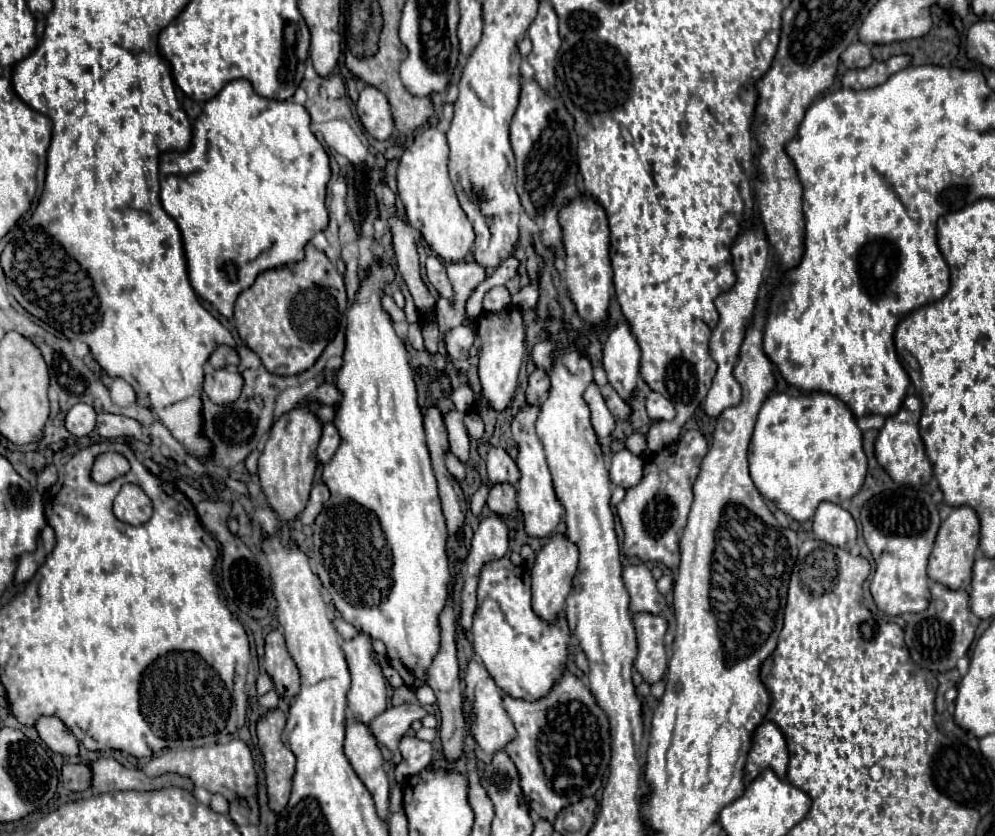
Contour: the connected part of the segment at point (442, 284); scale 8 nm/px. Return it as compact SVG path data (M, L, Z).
M429 256L429 258L427 258L425 268L427 268L429 282L435 286L435 290L437 290L441 296L445 296L445 298L453 300L453 288L451 288L451 282L449 282L449 278L447 278L445 264L443 264L439 258Z

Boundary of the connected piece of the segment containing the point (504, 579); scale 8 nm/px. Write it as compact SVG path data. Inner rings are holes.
M505 556L501 560L491 560L483 566L479 574L479 588L477 588L477 610L473 616L473 648L483 660L487 672L495 680L495 684L513 698L527 698L535 700L547 694L551 686L555 684L555 678L559 678L565 660L567 660L567 640L569 640L569 628L567 620L561 614L555 622L543 622L531 608L531 578L523 572L517 572L517 568L511 564L511 560Z

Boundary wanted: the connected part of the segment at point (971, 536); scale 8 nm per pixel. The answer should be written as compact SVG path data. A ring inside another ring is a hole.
M969 506L953 508L951 514L941 522L941 528L937 532L937 540L927 566L929 578L943 584L949 590L969 590L977 546L979 546L979 518L975 510Z

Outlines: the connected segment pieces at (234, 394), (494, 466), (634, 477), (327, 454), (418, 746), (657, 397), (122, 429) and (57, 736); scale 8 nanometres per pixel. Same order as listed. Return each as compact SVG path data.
M209 362L205 364L203 370L205 370L203 392L209 400L213 400L215 404L227 404L239 398L241 388L243 388L243 378L239 372L231 372L227 368L215 370L209 366Z
M489 448L489 452L487 452L487 474L489 474L491 484L497 484L497 482L517 484L517 480L519 480L517 464L503 448Z
M619 450L611 458L609 476L615 486L631 488L631 486L639 484L641 476L643 476L643 460L635 454L631 454L629 450Z
M323 424L321 442L319 442L319 446L317 446L317 460L319 460L321 464L329 462L329 460L333 458L335 450L339 448L339 442L341 442L341 438L339 438L337 428L335 428L333 424Z
M409 734L401 738L399 750L403 754L401 764L395 768L395 778L397 778L399 784L407 782L409 776L425 770L433 760L431 742L423 742L423 740L419 740L415 736L409 736Z
M651 392L647 396L647 414L651 420L673 420L675 408L659 392Z
M99 414L97 416L97 432L103 438L135 438L145 444L151 442L151 438L143 432L141 424L135 418L123 416L123 414Z
M39 716L35 720L35 730L37 730L39 738L53 752L59 752L65 756L77 756L79 742L57 716Z

